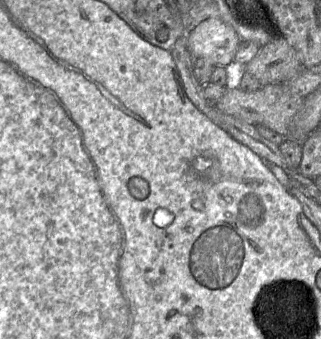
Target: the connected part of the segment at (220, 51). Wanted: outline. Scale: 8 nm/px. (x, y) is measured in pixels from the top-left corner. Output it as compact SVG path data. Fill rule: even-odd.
M208 18L198 24L188 35L187 48L193 58L204 58L213 66L234 68L234 57L241 40L235 30L218 18Z

